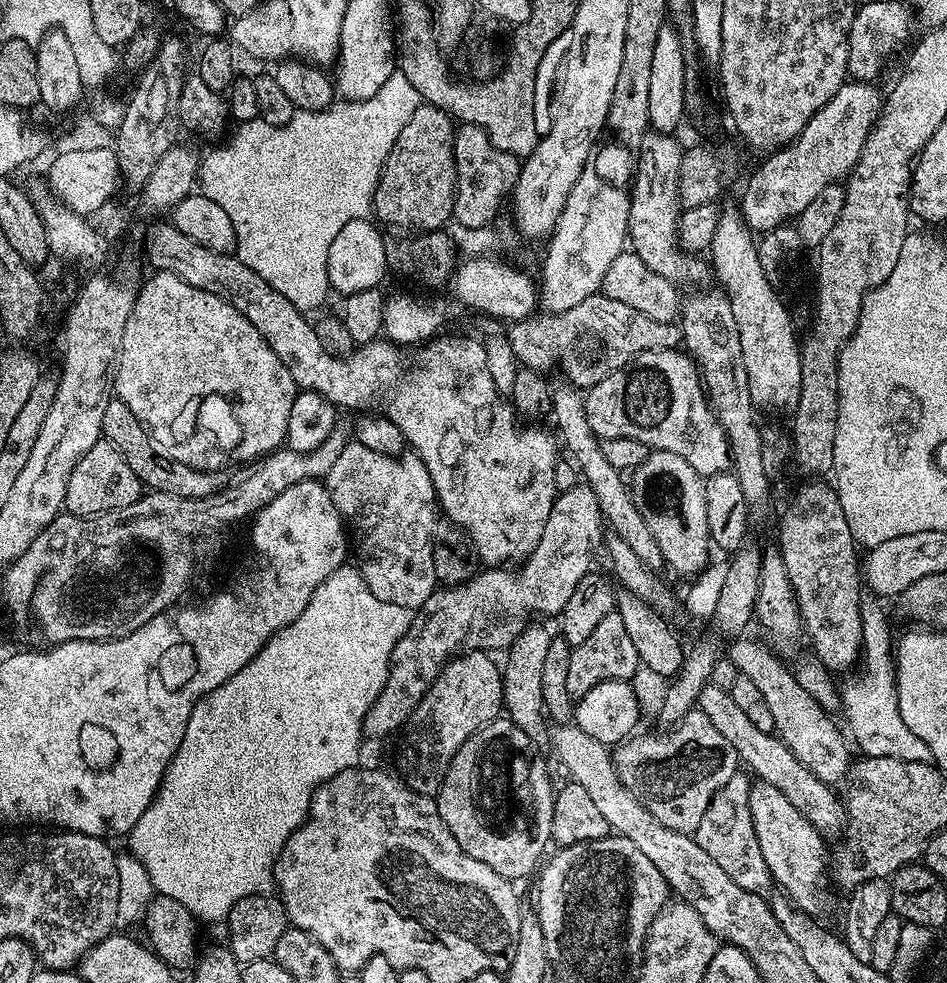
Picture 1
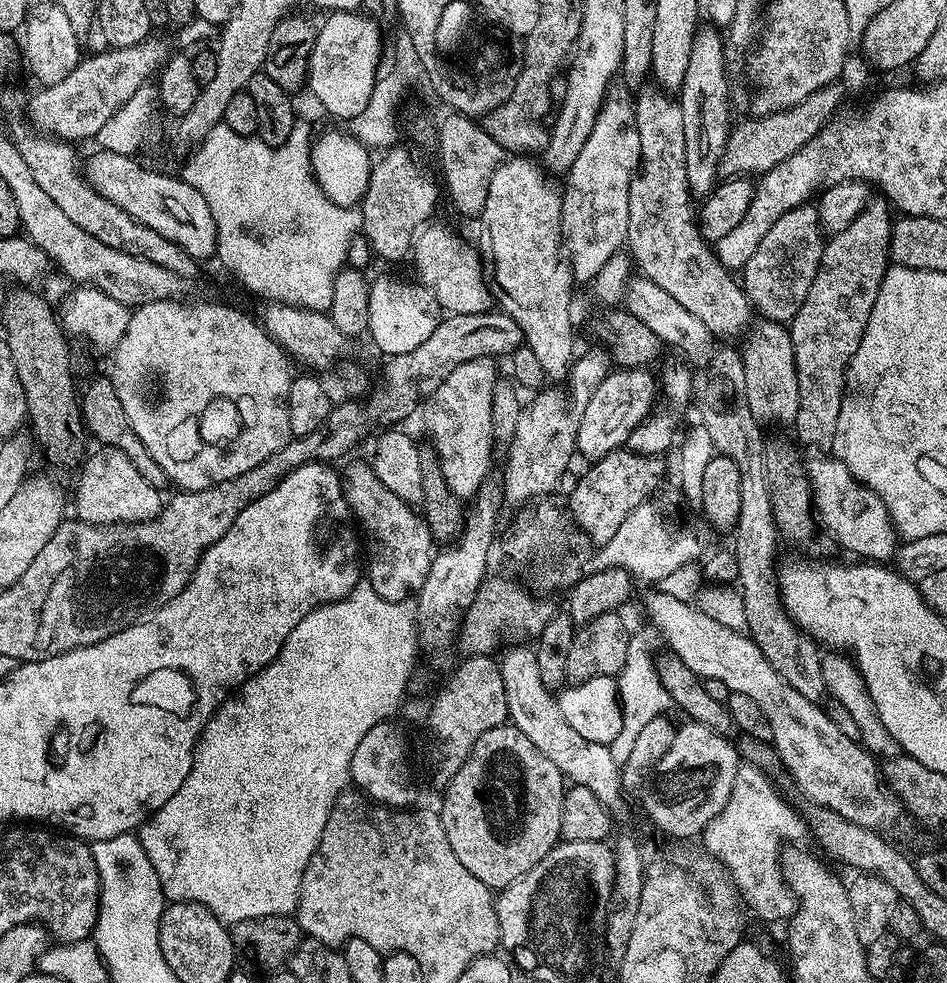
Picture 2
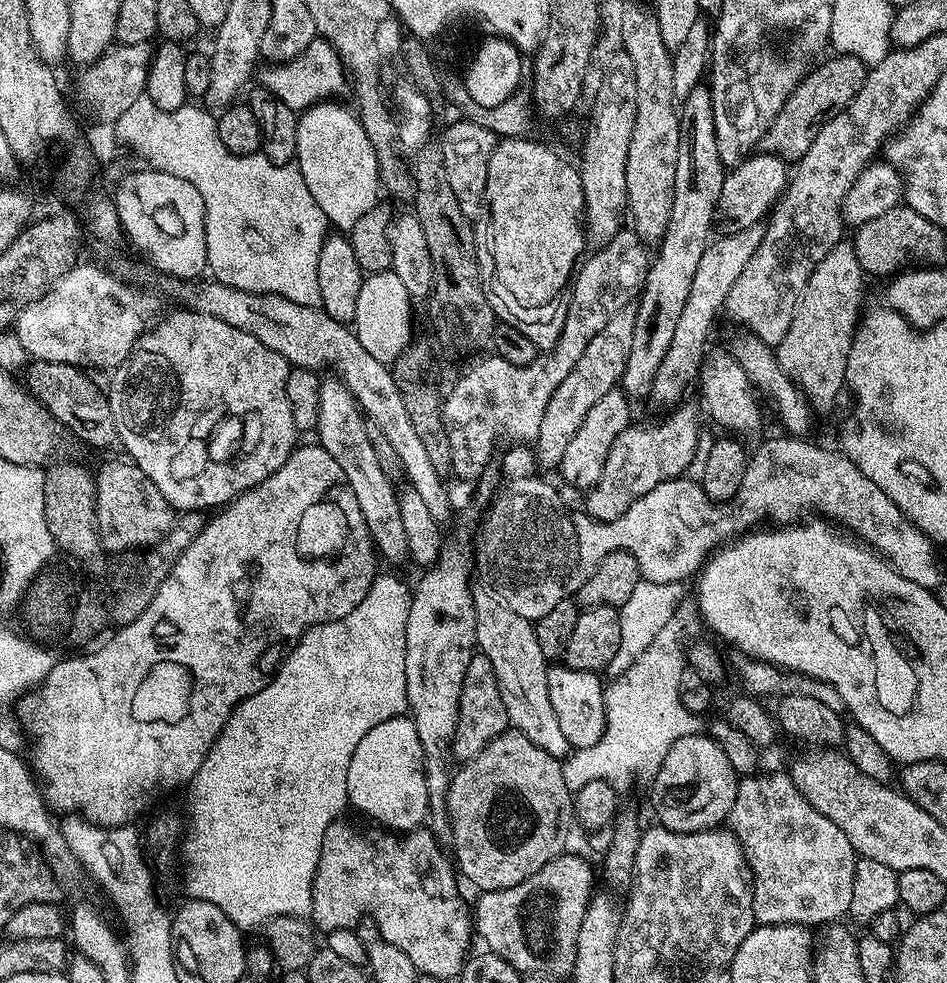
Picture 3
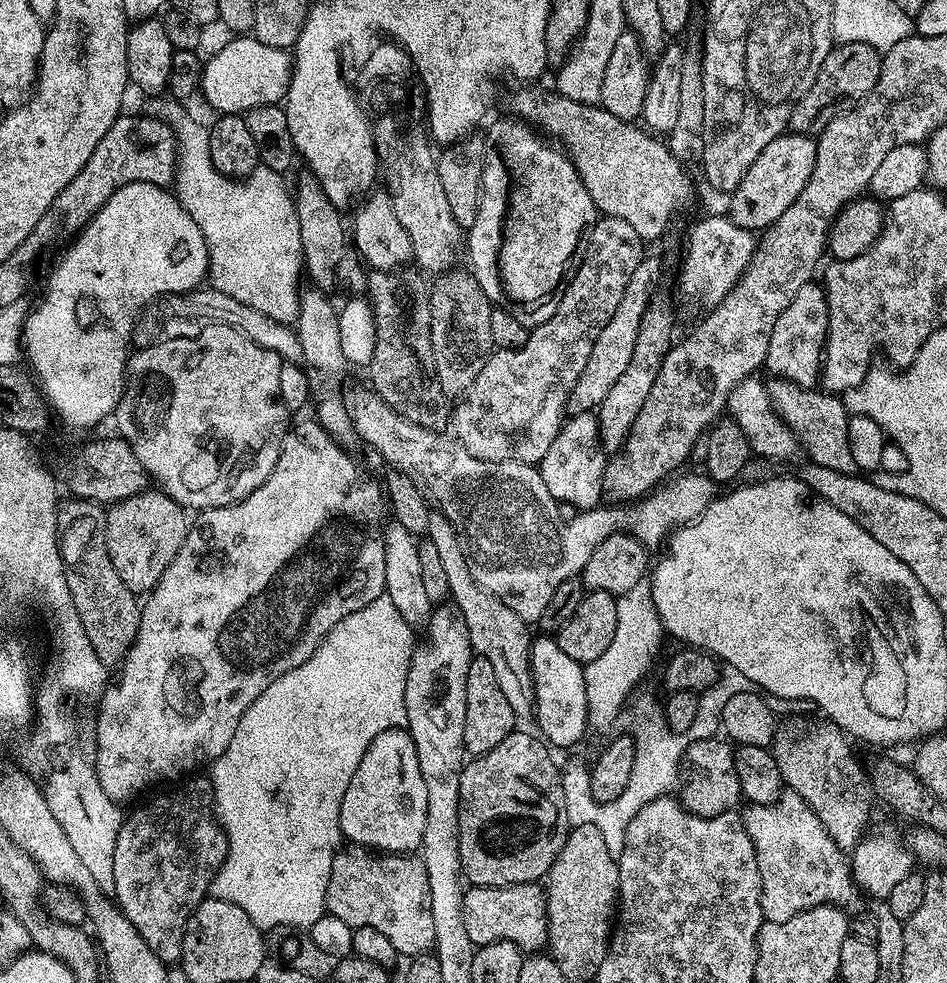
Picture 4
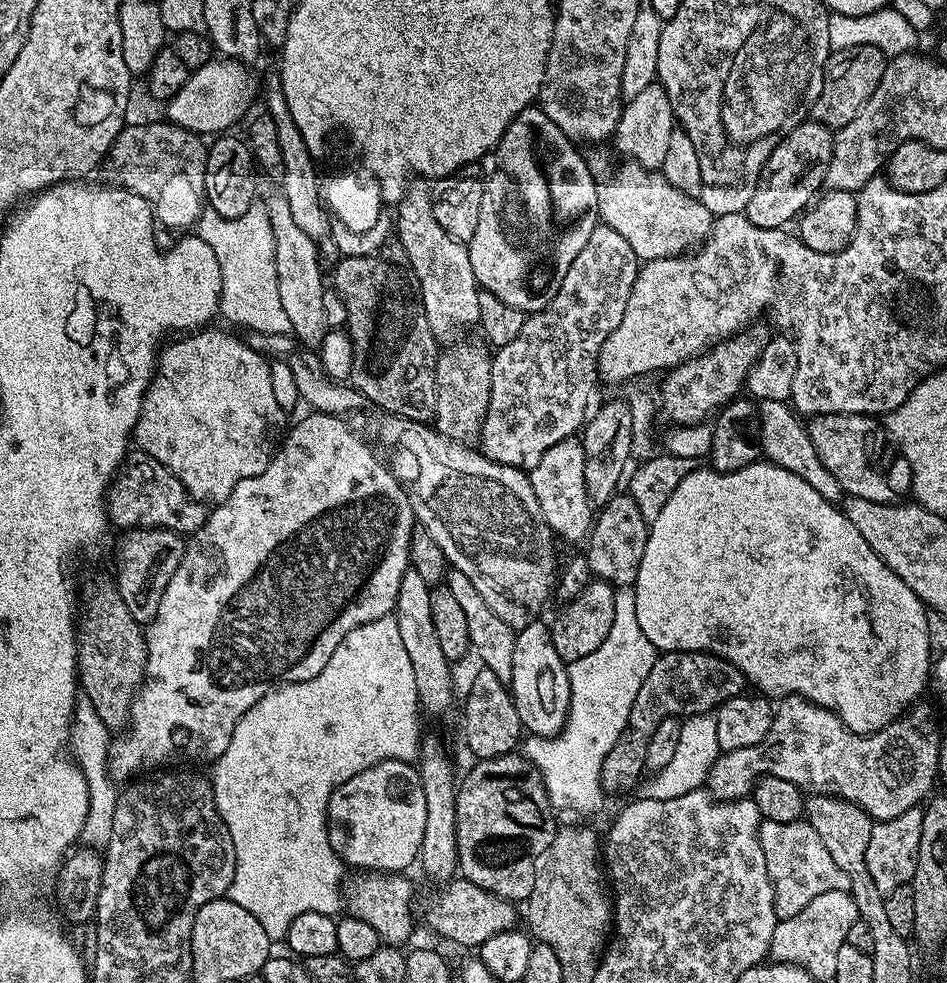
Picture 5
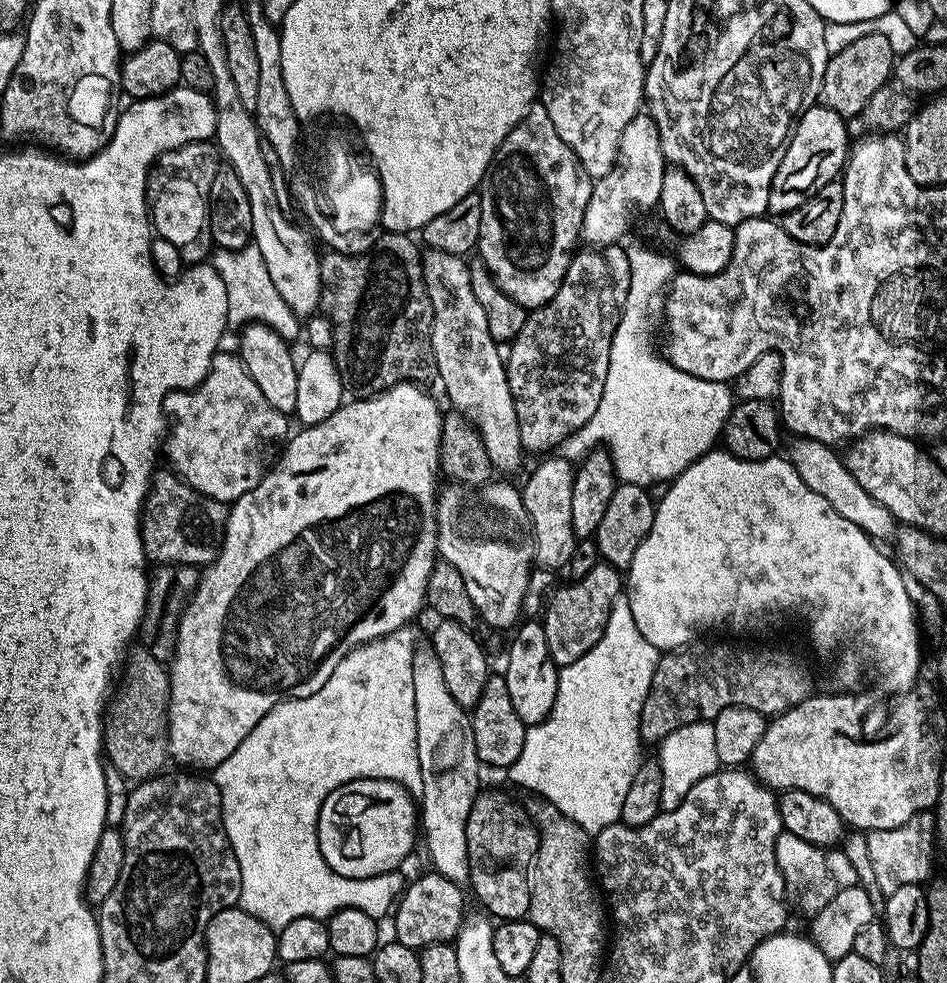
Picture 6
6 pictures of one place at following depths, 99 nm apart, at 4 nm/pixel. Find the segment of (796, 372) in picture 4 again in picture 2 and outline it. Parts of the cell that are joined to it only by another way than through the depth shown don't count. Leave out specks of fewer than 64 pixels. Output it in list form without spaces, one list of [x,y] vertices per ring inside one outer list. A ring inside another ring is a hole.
[[[871,199],[862,214],[846,230],[833,233],[825,241],[822,258],[819,260],[818,274],[814,274],[810,294],[806,294],[806,302],[802,302],[798,314],[790,322],[794,366],[798,380],[798,412],[794,429],[797,436],[795,439],[801,445],[804,443],[812,448],[824,448],[820,450],[828,450],[832,447],[834,430],[838,430],[838,410],[842,410],[846,391],[848,364],[852,360],[858,342],[862,342],[862,334],[866,330],[870,310],[874,310],[878,290],[889,269],[888,246],[894,223],[890,214],[892,215],[892,212],[886,200]]]

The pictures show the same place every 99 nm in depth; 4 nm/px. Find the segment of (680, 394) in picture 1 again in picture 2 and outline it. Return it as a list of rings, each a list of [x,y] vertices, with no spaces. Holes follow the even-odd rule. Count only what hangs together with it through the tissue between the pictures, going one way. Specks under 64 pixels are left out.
[[[644,366],[621,367],[619,370],[609,371],[602,386],[594,390],[594,398],[586,402],[586,410],[580,415],[576,452],[584,455],[588,462],[600,460],[607,452],[615,452],[621,446],[627,445],[628,435],[632,433],[634,426],[641,424],[652,411],[658,400],[658,380],[648,371]]]

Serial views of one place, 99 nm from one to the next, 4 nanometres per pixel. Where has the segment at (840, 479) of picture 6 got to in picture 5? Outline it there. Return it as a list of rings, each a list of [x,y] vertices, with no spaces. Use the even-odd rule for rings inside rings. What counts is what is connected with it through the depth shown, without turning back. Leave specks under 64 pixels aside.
[[[761,399],[758,407],[762,430],[760,446],[763,455],[771,463],[778,464],[790,470],[792,474],[798,474],[798,478],[810,482],[810,486],[814,486],[814,490],[818,490],[818,494],[822,494],[826,499],[833,502],[839,501],[842,496],[840,483],[818,456],[818,450],[814,448],[814,442],[808,433],[805,421],[783,400]]]

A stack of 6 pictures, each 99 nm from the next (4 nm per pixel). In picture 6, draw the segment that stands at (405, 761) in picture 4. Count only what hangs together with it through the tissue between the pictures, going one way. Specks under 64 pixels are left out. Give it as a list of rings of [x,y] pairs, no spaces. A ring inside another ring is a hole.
[[[355,780],[354,782],[346,782],[346,786],[338,786],[338,790],[334,790],[326,798],[326,802],[322,802],[320,807],[320,813],[318,814],[318,846],[322,850],[322,858],[326,858],[326,864],[330,866],[330,870],[342,874],[342,878],[374,878],[387,872],[397,871],[401,867],[400,863],[411,854],[416,840],[418,844],[417,801],[398,782],[393,780]]]

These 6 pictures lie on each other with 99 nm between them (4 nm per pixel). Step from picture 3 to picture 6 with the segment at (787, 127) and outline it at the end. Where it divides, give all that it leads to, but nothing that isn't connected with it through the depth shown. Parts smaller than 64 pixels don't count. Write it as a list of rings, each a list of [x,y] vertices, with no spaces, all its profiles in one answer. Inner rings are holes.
[[[880,31],[871,32],[858,42],[850,42],[846,50],[831,53],[826,66],[826,74],[822,78],[820,100],[823,107],[837,112],[845,118],[859,117],[860,111],[874,98],[878,89],[889,83],[894,72],[894,54],[890,50],[890,38]]]

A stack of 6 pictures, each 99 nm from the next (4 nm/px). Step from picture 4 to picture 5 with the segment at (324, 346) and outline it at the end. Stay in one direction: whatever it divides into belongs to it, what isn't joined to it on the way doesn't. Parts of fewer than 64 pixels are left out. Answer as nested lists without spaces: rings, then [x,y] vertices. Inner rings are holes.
[[[276,190],[263,197],[262,206],[268,211],[270,226],[274,230],[276,243],[276,269],[278,270],[278,290],[282,294],[282,306],[286,309],[286,318],[290,318],[291,335],[304,346],[319,346],[330,331],[326,322],[323,298],[326,295],[326,272],[322,267],[320,252],[310,242],[310,237],[299,228],[290,214],[283,191]],[[321,268],[321,269],[320,269]],[[300,339],[300,340],[299,340]]]

